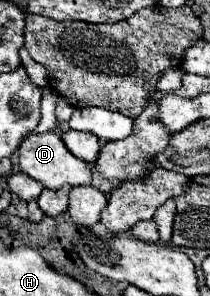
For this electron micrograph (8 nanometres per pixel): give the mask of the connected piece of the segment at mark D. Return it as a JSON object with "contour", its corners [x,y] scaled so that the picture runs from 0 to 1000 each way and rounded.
{"contour":[[[224,443],[224,449],[148,449],[110,470],[90,497],[90,557],[119,591],[148,605],[176,605],[224,639],[281,639],[300,625],[433,625],[433,557],[338,524],[338,510],[310,503],[310,483],[290,470],[290,443]]]}

